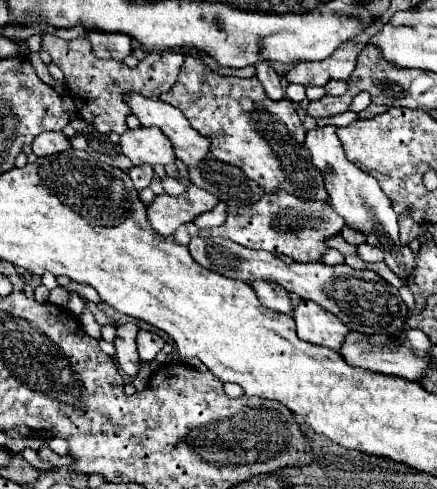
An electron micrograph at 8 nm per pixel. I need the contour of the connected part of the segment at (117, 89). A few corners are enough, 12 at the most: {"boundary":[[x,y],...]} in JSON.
{"boundary":[[45,33],[79,115],[95,131],[127,129],[129,91],[157,99],[175,85],[181,51],[135,69],[95,57],[87,37]]}

